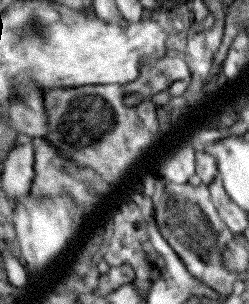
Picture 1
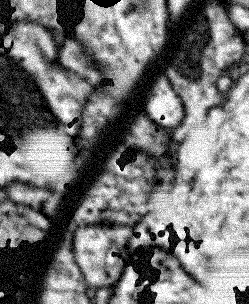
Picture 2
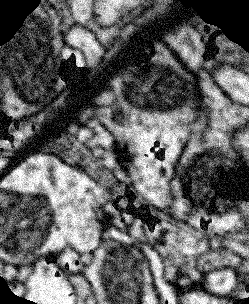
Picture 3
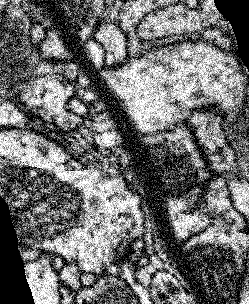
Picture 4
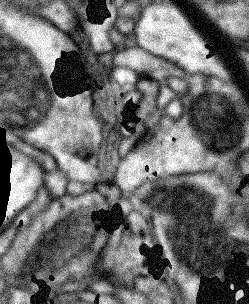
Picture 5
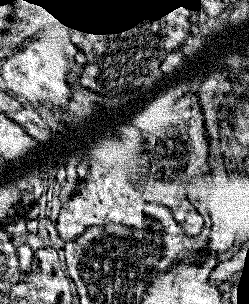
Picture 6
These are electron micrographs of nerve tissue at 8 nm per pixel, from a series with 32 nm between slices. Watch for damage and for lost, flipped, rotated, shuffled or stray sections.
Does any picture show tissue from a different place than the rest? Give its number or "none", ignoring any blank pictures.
2

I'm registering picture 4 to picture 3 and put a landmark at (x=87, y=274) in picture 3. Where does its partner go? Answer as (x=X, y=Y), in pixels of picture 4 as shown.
(x=79, y=292)

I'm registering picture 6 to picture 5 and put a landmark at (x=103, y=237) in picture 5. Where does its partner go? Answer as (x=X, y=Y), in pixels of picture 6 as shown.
(x=12, y=279)

